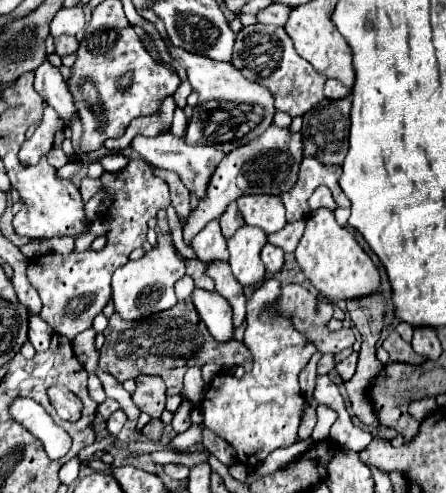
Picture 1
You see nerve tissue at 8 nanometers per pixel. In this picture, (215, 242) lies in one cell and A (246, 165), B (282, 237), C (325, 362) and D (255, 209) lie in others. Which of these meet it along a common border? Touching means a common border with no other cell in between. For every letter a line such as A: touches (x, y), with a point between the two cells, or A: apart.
A: touches (202, 229)
B: apart
C: apart
D: apart

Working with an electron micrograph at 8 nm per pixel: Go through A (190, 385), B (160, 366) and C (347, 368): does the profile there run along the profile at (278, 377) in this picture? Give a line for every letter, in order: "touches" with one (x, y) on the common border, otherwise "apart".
A: touches (203, 394)
B: touches (251, 355)
C: apart

